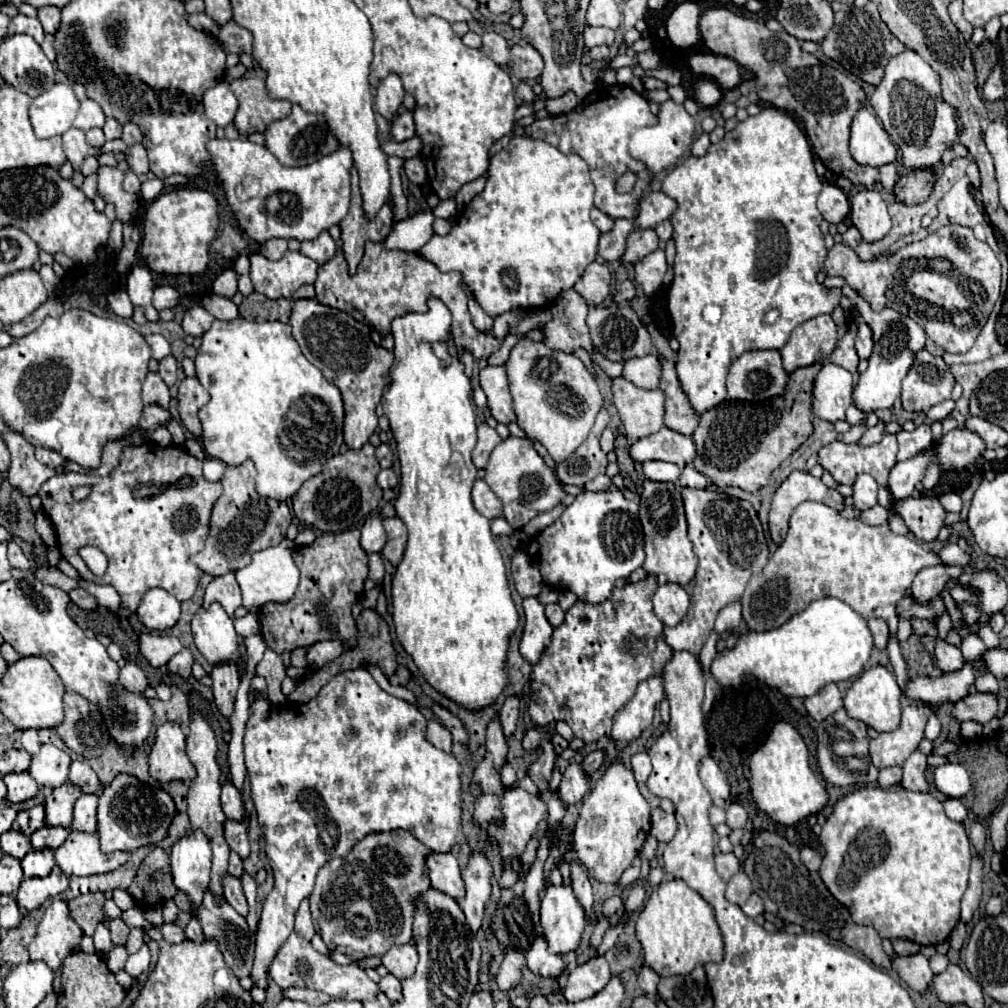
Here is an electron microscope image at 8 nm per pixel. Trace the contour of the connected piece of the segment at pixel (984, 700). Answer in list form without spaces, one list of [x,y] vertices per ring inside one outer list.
[[[974,693],[966,695],[954,705],[954,717],[958,721],[978,721],[988,723],[998,713],[998,695],[996,693]]]

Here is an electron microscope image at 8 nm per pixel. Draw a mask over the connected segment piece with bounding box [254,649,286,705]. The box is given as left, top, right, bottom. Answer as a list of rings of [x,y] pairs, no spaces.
[[[266,649],[262,661],[256,665],[256,675],[266,679],[268,685],[268,699],[272,701],[272,705],[282,705],[286,701],[286,695],[282,693],[280,685],[286,677],[286,665],[282,661],[282,657],[278,653],[274,653],[272,649]]]

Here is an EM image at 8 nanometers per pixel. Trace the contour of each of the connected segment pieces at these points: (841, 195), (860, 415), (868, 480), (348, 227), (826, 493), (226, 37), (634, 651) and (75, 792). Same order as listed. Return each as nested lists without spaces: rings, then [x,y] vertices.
[[[826,183],[818,197],[818,211],[828,223],[838,225],[850,213],[850,201],[840,187]]]
[[[850,405],[850,407],[848,407],[846,421],[848,421],[850,425],[862,425],[862,423],[866,421],[866,417],[868,417],[868,413],[864,413],[862,409],[858,409],[856,405]]]
[[[860,473],[856,477],[852,489],[854,489],[852,499],[854,499],[854,507],[856,509],[864,511],[864,509],[870,509],[870,507],[874,507],[878,503],[878,499],[876,499],[876,495],[878,495],[878,483],[876,483],[876,479],[872,475]]]
[[[352,167],[352,203],[348,209],[348,215],[342,219],[342,249],[350,265],[350,273],[356,271],[362,255],[364,255],[364,243],[366,241],[384,241],[388,233],[392,231],[394,223],[394,209],[392,203],[384,203],[382,209],[376,213],[374,219],[366,217],[362,209],[362,193],[358,187],[358,171]]]
[[[792,471],[788,479],[776,489],[770,509],[770,535],[776,545],[780,545],[788,533],[788,521],[792,511],[804,501],[818,501],[836,511],[844,509],[842,495],[836,489],[830,489],[822,479],[812,477],[804,471]]]
[[[228,21],[224,27],[220,27],[216,39],[226,53],[236,53],[236,55],[242,55],[242,53],[250,55],[252,53],[254,35],[248,29],[236,25],[234,21]]]
[[[648,575],[640,583],[628,583],[620,589],[614,589],[610,599],[600,605],[576,601],[566,611],[564,623],[554,629],[550,645],[544,649],[540,661],[532,667],[532,695],[528,713],[534,723],[548,725],[550,721],[566,721],[574,735],[584,743],[594,743],[610,733],[612,715],[632,699],[638,683],[642,679],[660,675],[662,667],[672,657],[672,649],[662,639],[664,623],[652,613],[652,595],[656,587],[656,577]]]
[[[66,783],[52,791],[52,795],[46,799],[46,825],[72,825],[72,809],[76,799],[82,795],[82,789],[78,785]]]

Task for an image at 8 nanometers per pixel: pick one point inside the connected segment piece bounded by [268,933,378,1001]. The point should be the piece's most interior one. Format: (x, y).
(297, 964)

